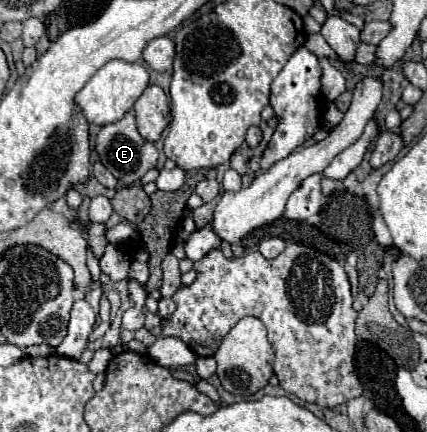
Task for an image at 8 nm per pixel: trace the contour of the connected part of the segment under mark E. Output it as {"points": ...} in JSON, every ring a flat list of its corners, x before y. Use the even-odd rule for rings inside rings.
{"points":[[128,111,120,121,104,125,96,137,96,151,100,153,100,161,102,165,120,181,126,185,134,185,136,181,140,181,140,177,156,167,158,161,158,149,154,147,154,143,146,141,140,137,138,129,136,129,136,119,134,113]]}

